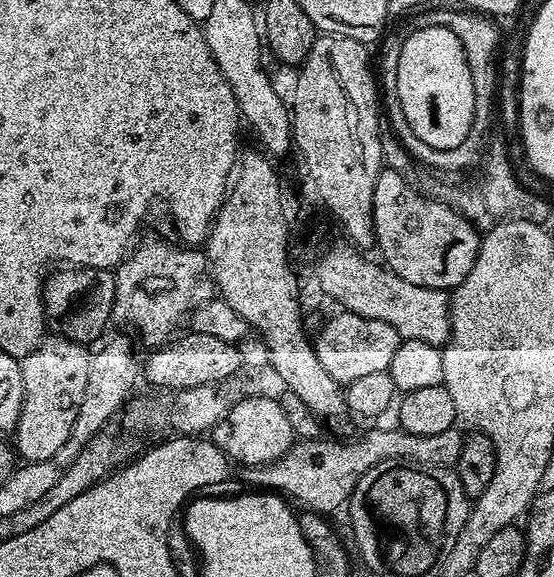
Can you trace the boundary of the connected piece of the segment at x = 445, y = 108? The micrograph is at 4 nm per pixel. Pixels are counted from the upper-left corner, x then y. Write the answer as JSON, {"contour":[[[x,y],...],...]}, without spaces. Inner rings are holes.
{"contour":[[[448,26],[421,27],[406,34],[403,46],[398,46],[397,59],[397,99],[401,103],[401,111],[420,145],[428,145],[434,149],[456,149],[463,144],[469,135],[471,124],[475,118],[475,99],[477,84],[472,80],[469,66],[465,59],[465,50],[461,40]]]}

